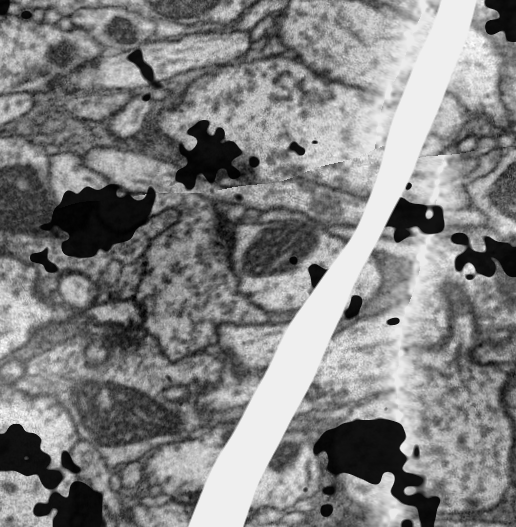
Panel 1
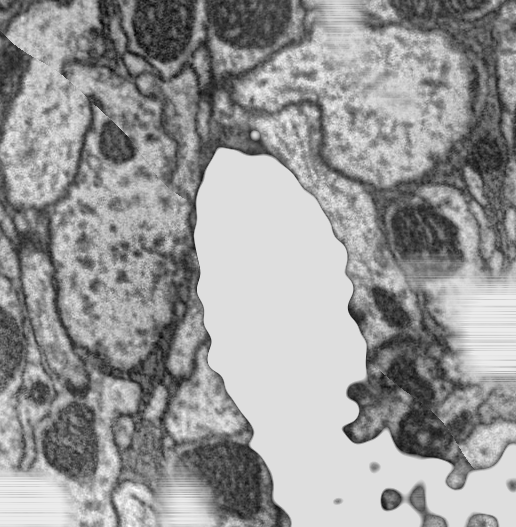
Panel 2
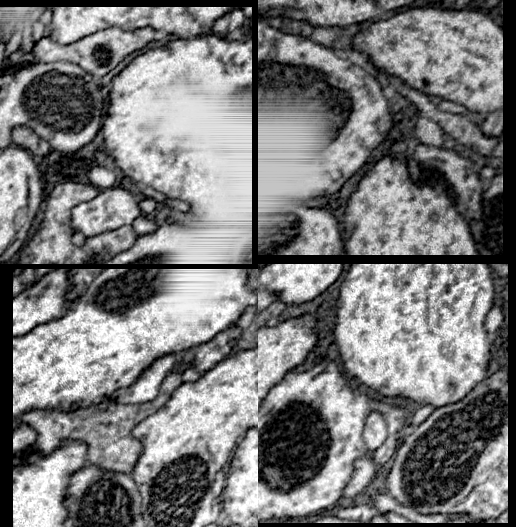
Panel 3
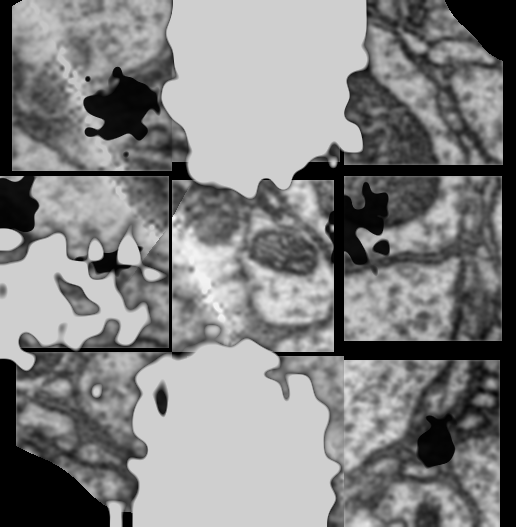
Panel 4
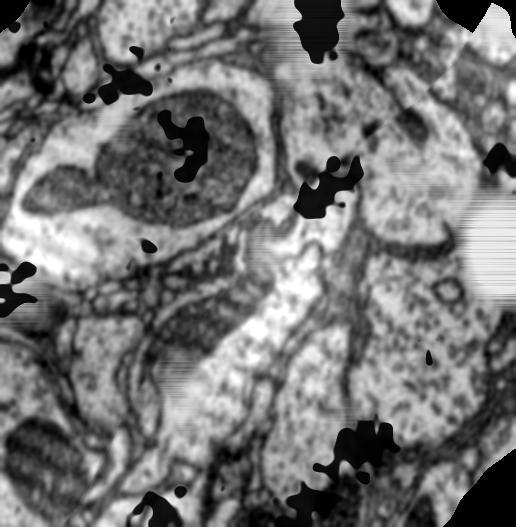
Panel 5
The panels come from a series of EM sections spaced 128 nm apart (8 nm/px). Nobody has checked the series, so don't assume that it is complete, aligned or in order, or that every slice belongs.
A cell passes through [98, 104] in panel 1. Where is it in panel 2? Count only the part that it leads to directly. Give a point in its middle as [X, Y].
[124, 429]

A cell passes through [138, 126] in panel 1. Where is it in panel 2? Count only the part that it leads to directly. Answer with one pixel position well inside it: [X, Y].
[77, 464]

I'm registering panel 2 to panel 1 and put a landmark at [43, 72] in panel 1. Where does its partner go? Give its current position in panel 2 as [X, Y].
[91, 464]

